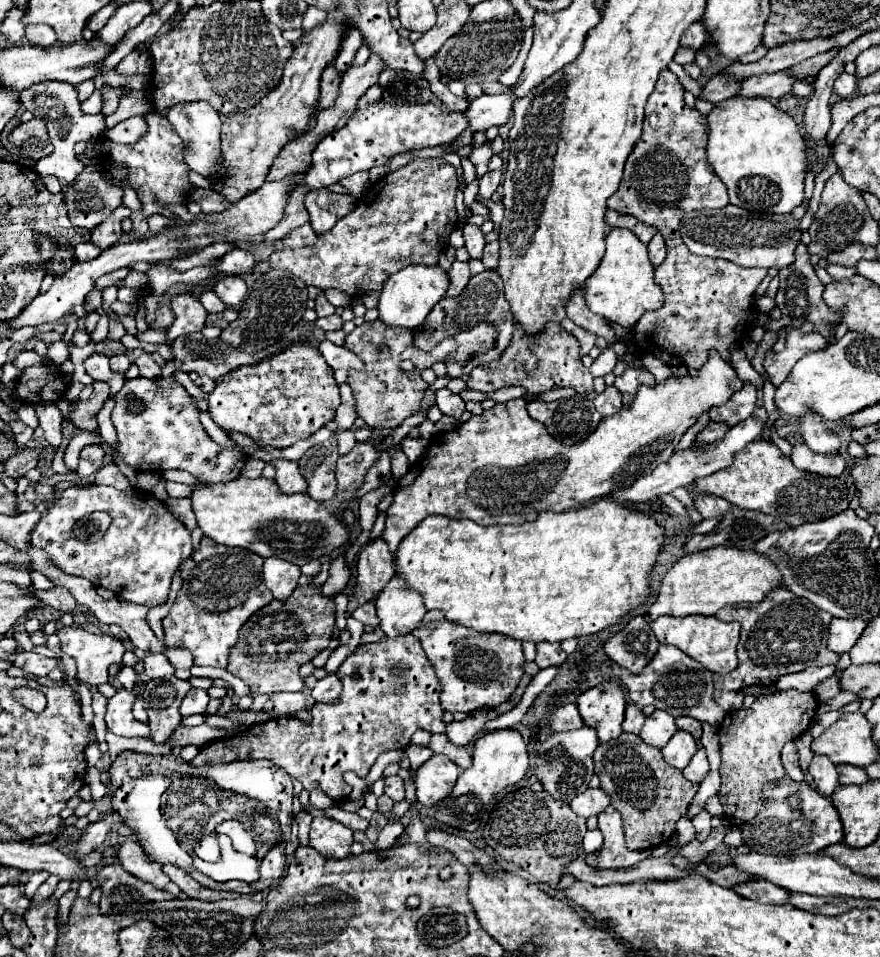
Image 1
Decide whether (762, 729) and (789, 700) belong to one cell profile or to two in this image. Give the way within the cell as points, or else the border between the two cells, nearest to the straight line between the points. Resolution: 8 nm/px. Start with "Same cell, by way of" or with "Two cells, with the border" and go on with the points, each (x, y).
Same cell, by way of (773, 715)

